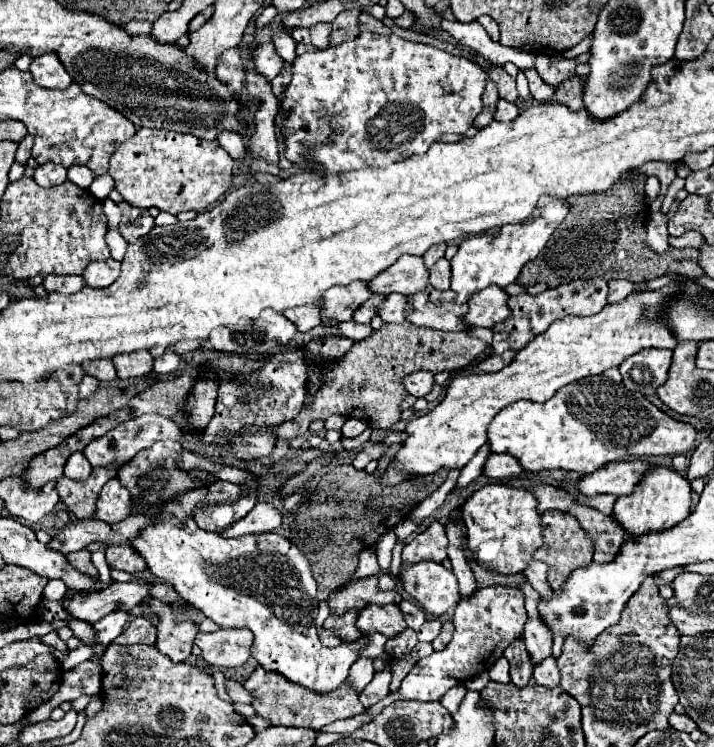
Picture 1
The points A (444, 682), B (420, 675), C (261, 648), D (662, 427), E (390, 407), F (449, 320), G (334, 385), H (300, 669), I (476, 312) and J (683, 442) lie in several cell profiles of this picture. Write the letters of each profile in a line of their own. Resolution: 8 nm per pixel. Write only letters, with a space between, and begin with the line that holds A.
A B
C H
D J
E G
F
I

